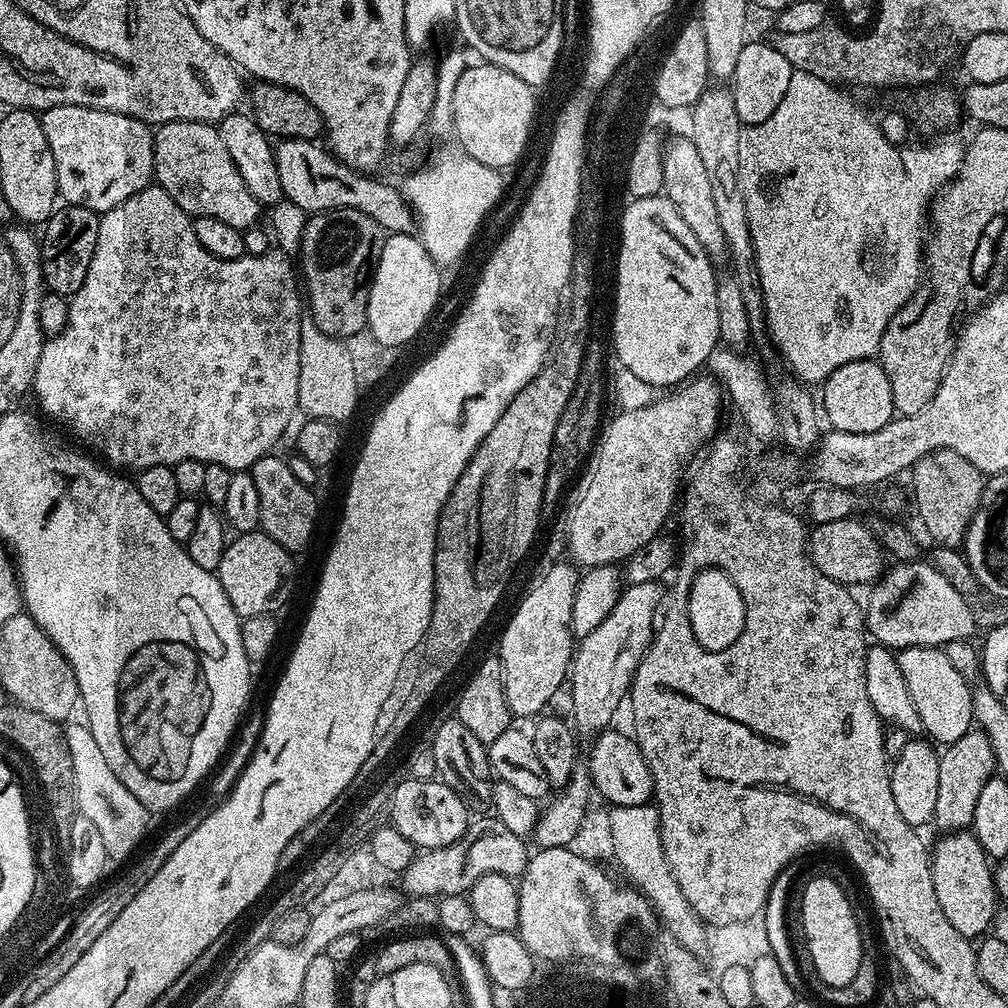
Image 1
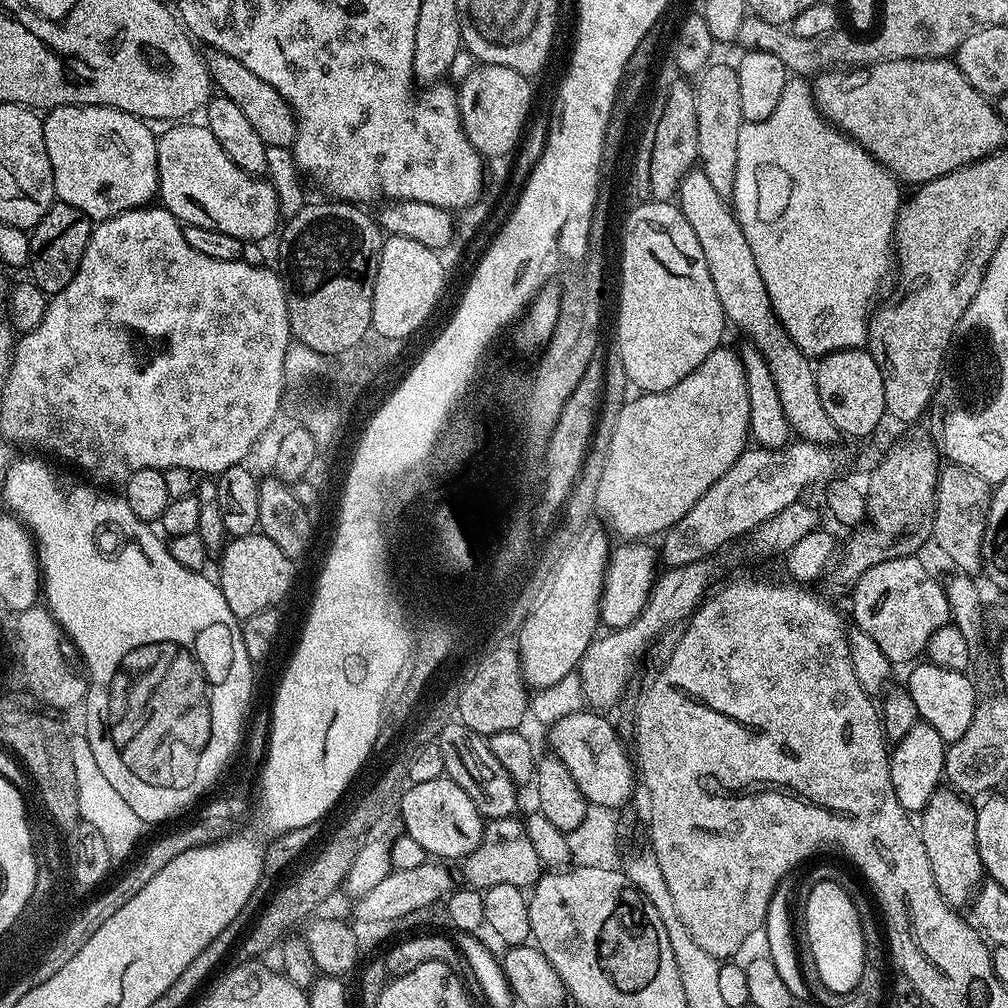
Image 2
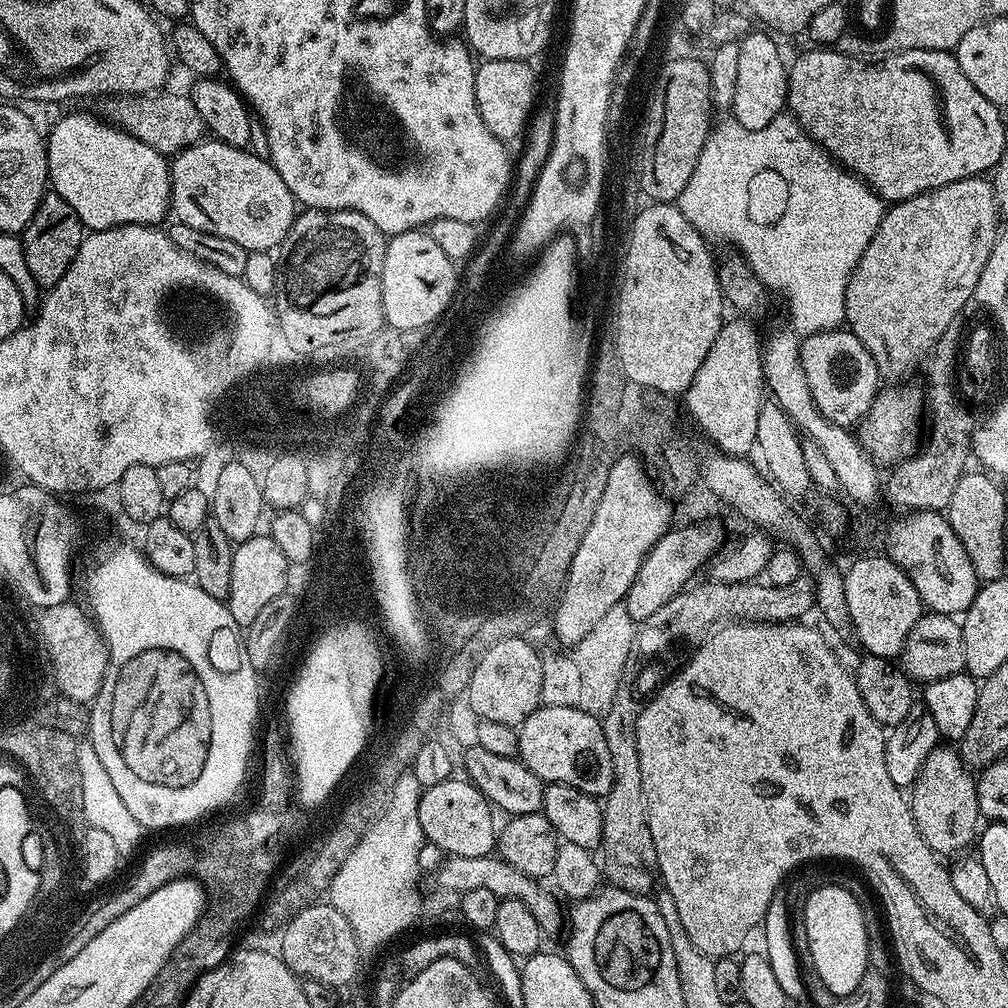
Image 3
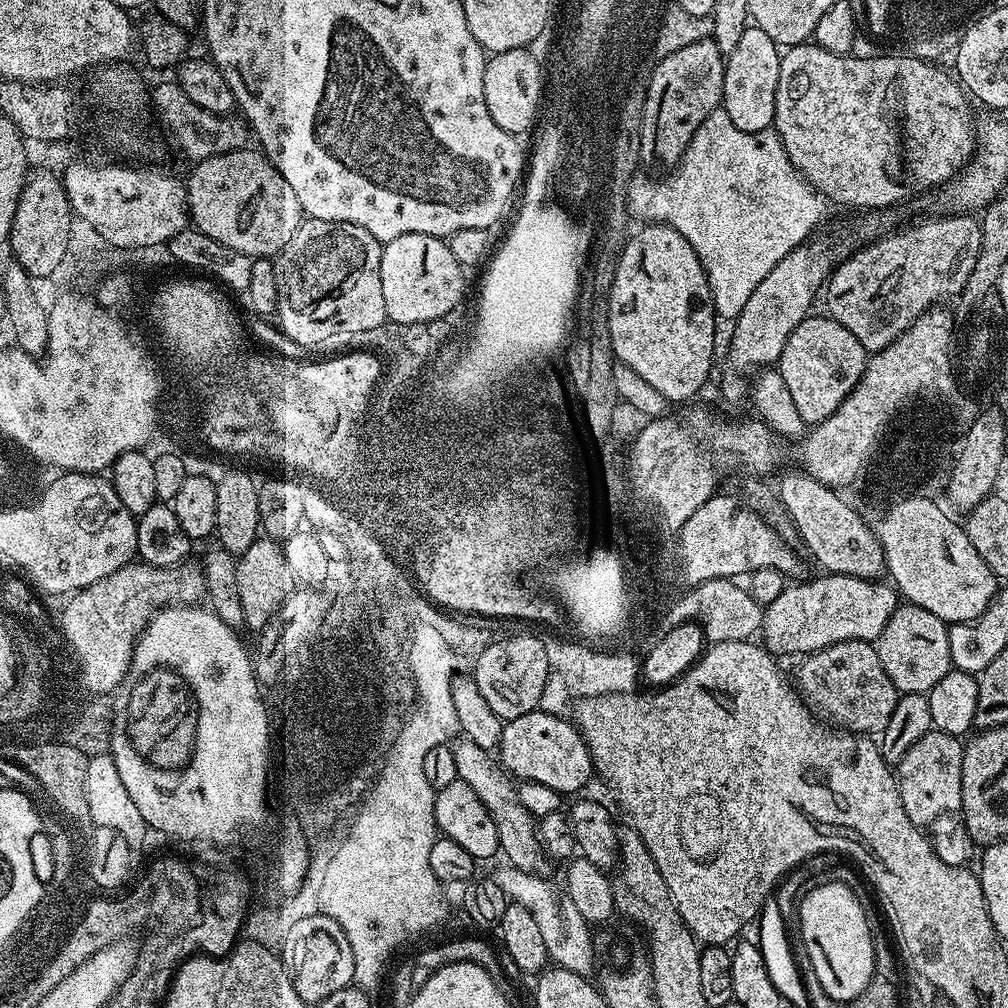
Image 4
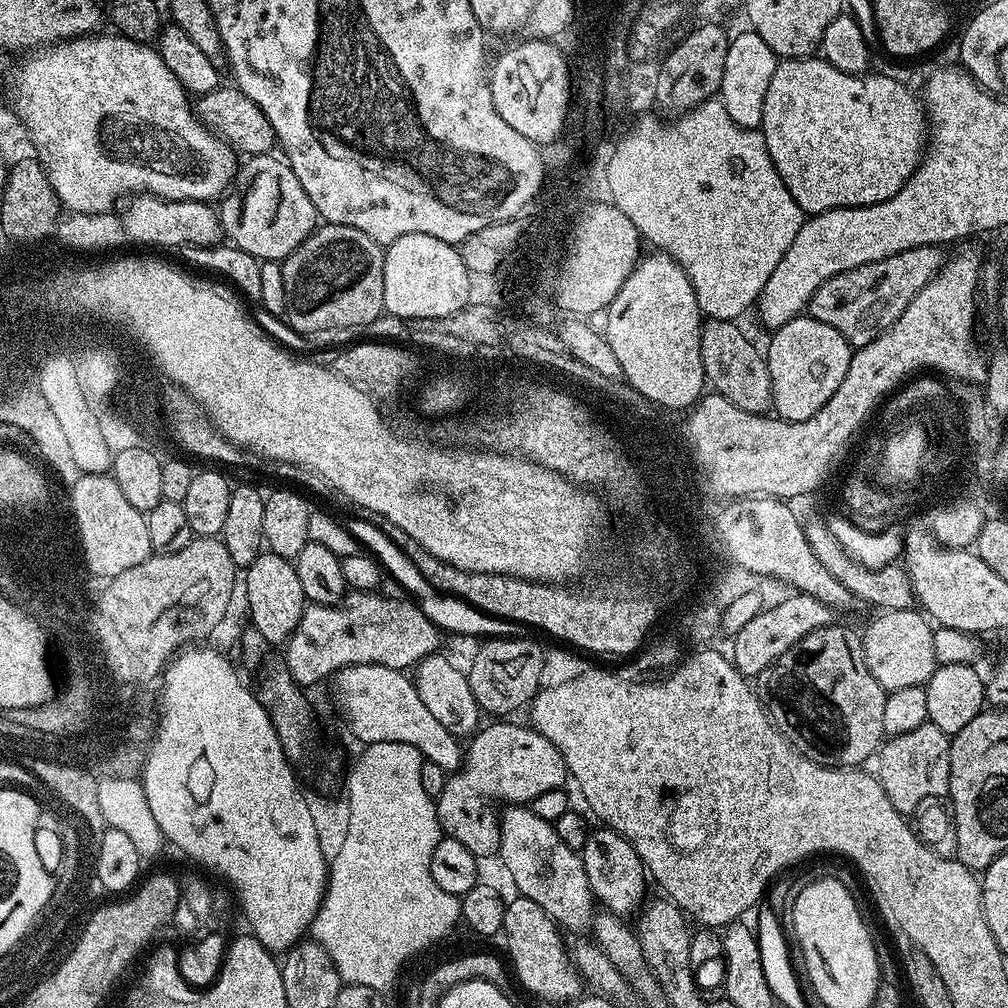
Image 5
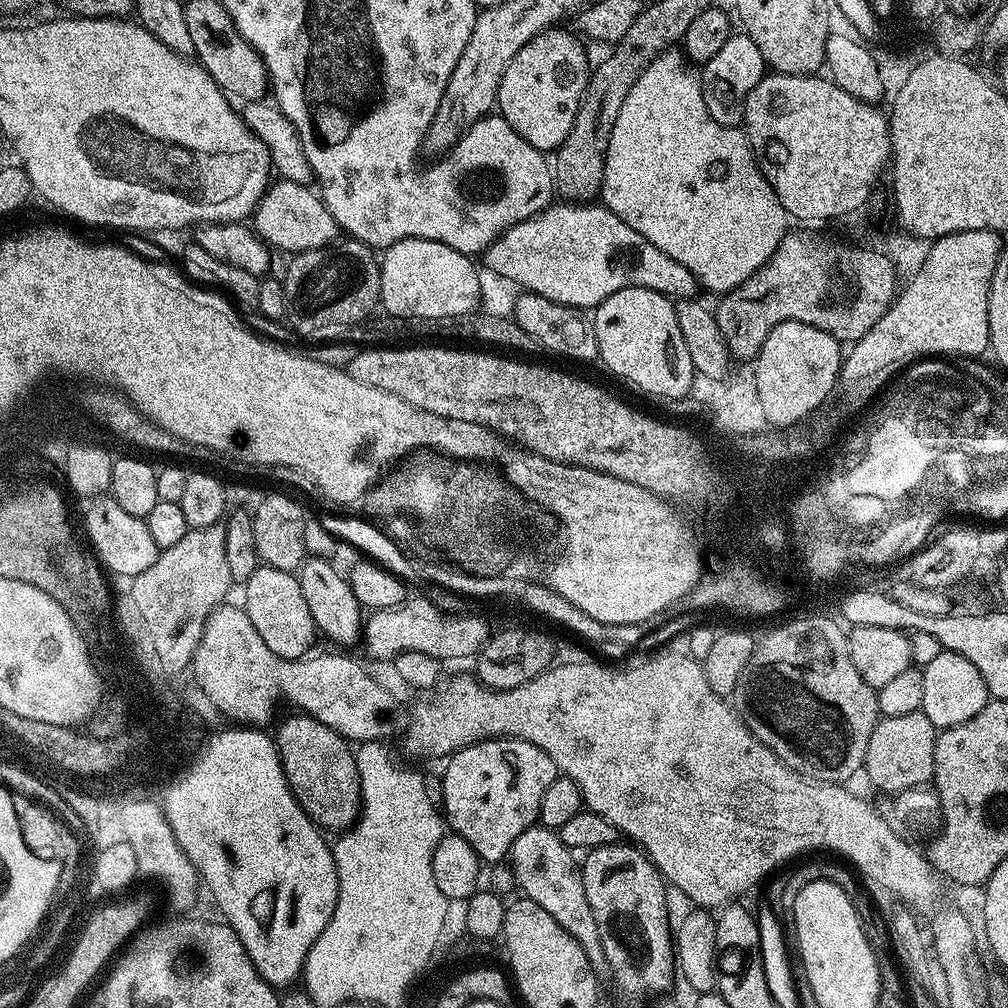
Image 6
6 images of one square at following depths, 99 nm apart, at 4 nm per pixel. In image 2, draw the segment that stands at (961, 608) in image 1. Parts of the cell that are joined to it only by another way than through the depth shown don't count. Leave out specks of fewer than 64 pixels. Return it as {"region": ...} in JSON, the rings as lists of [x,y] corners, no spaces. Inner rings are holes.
{"region":[[[915,555],[896,557],[890,561],[872,565],[857,578],[850,593],[852,593],[852,616],[856,619],[854,620],[855,627],[868,634],[881,647],[882,653],[893,666],[904,663],[907,665],[909,662],[915,661],[919,657],[916,655],[919,652],[921,655],[925,651],[928,639],[934,634],[934,630],[938,630],[950,620],[945,585],[941,581],[936,581],[924,569],[920,558]]]}

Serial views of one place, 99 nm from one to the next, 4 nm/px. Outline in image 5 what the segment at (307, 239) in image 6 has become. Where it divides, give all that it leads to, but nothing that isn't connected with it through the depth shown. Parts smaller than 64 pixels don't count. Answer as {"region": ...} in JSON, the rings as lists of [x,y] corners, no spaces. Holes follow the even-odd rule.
{"region":[[[267,154],[253,156],[247,162],[249,162],[248,172],[252,175],[252,181],[249,182],[248,189],[244,192],[244,200],[240,196],[225,195],[218,204],[220,224],[224,227],[225,237],[236,247],[246,250],[246,254],[254,254],[254,258],[258,258],[260,261],[283,262],[317,228],[316,207],[314,202],[310,202],[310,194],[306,194],[306,190],[302,190],[302,182],[298,182],[298,178],[287,160],[276,154]]]}

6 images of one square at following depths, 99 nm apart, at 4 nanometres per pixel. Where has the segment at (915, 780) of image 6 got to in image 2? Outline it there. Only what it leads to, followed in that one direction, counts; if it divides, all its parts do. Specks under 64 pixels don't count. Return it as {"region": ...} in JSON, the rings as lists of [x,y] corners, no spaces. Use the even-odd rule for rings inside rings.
{"region":[[[941,786],[936,789],[935,794],[926,802],[926,806],[918,813],[918,827],[922,846],[926,846],[926,858],[930,858],[930,870],[934,874],[934,882],[946,898],[946,902],[953,908],[960,910],[973,899],[980,888],[986,873],[982,862],[978,858],[978,842],[976,841],[976,808],[973,807],[964,796],[949,786]]]}

